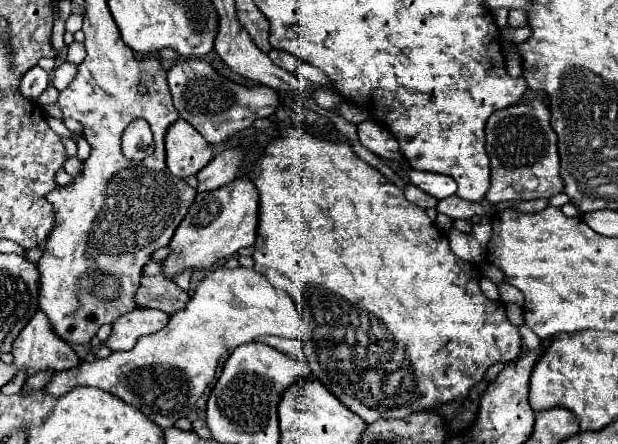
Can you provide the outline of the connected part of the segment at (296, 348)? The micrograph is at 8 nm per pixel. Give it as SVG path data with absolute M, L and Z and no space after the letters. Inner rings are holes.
M259 337L255 341L261 341L261 343L267 343L269 347L297 359L299 363L305 363L305 355L303 355L303 343L297 341L297 339L285 339L285 337Z

